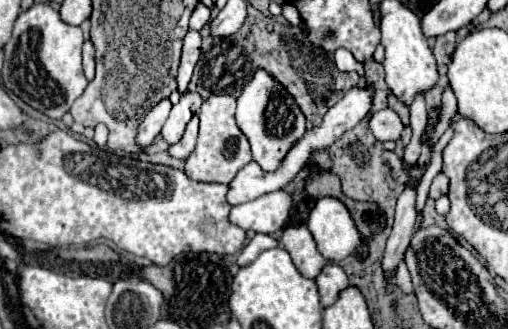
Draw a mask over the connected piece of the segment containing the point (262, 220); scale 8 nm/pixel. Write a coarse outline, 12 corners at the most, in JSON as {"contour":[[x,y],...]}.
{"contour":[[278,190],[232,206],[244,230],[272,234],[284,226],[290,194]]}

